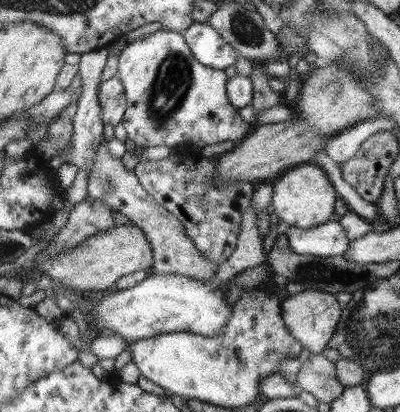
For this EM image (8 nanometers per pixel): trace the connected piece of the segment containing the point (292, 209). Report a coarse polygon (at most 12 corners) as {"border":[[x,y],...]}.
{"border":[[301,164],[273,180],[279,222],[308,229],[332,220],[326,172]]}

